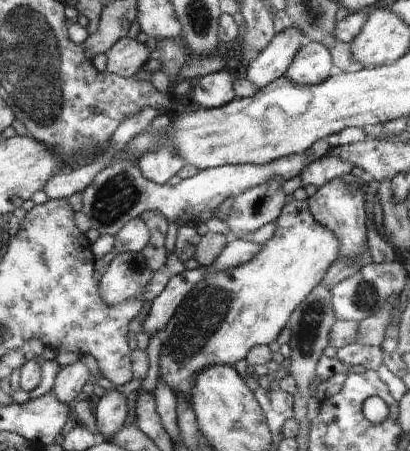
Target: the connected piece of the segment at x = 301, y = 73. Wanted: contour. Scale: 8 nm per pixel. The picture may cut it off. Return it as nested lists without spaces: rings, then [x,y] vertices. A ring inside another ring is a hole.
[[[307,41],[296,51],[283,76],[291,84],[313,86],[330,77],[331,66],[328,46],[318,41]]]

